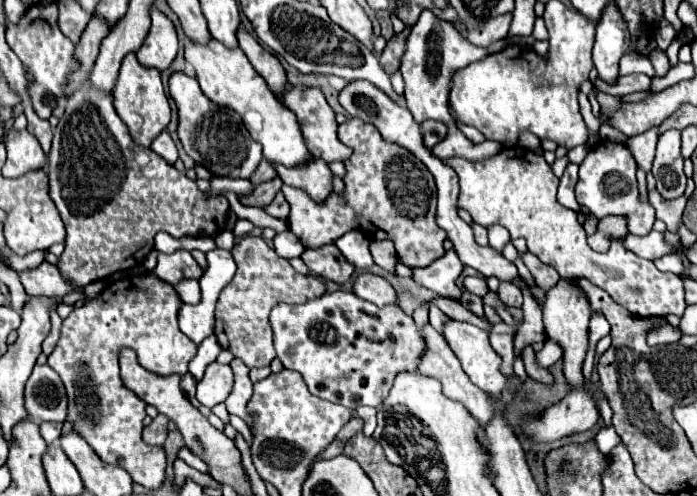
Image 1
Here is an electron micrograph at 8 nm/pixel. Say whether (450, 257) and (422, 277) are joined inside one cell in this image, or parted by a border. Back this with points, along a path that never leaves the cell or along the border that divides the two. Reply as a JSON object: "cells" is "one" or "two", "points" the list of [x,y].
{"cells":"one","points":[[436,266]]}

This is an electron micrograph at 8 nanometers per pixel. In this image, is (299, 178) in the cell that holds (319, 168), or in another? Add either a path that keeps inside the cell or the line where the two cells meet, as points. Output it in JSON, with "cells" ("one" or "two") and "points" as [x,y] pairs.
{"cells":"one","points":[[309,174]]}

